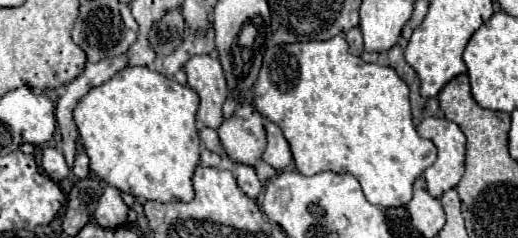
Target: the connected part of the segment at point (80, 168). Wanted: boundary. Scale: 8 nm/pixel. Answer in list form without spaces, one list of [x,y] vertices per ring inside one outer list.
[[[85,153],[77,155],[75,157],[75,165],[73,165],[73,173],[79,177],[79,179],[85,179],[89,175],[89,157]]]

